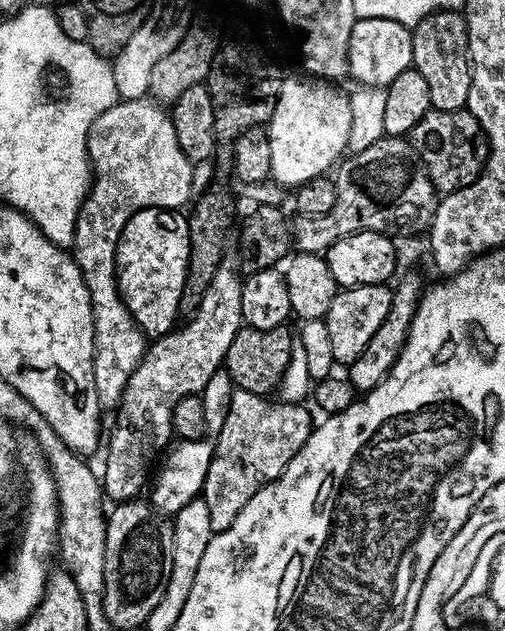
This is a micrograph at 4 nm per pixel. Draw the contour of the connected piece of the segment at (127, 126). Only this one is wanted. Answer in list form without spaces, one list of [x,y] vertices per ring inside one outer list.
[[[151,97],[120,99],[110,109],[106,109],[106,113],[96,118],[94,125],[90,125],[88,134],[88,161],[92,164],[92,182],[78,213],[70,254],[90,293],[94,321],[94,389],[98,393],[101,408],[115,409],[120,405],[126,381],[130,381],[130,373],[138,369],[146,350],[146,336],[134,321],[130,309],[126,309],[124,298],[120,296],[120,287],[116,283],[116,246],[126,221],[130,221],[134,212],[141,211],[143,207],[180,209],[188,198],[193,198],[194,165],[186,157],[186,153],[182,153],[182,145],[178,145],[178,133],[174,133],[171,114]]]

